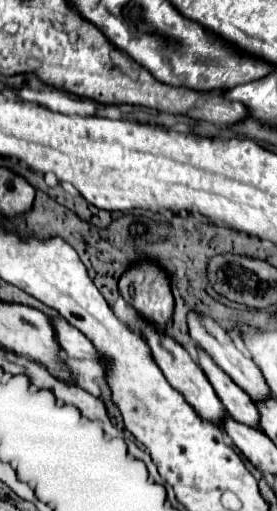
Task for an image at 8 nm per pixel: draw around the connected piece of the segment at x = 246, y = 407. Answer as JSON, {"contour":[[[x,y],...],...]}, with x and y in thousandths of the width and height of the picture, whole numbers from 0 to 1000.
{"contour":[[[718,685],[718,716],[733,720],[747,744],[776,759],[776,771],[819,798],[827,814],[921,841],[942,841],[935,806],[928,806],[913,783],[870,759],[848,759],[848,751],[834,751],[834,740],[812,728],[791,728],[791,720],[776,720],[776,708],[762,705],[762,697],[747,697],[733,685]]]}

